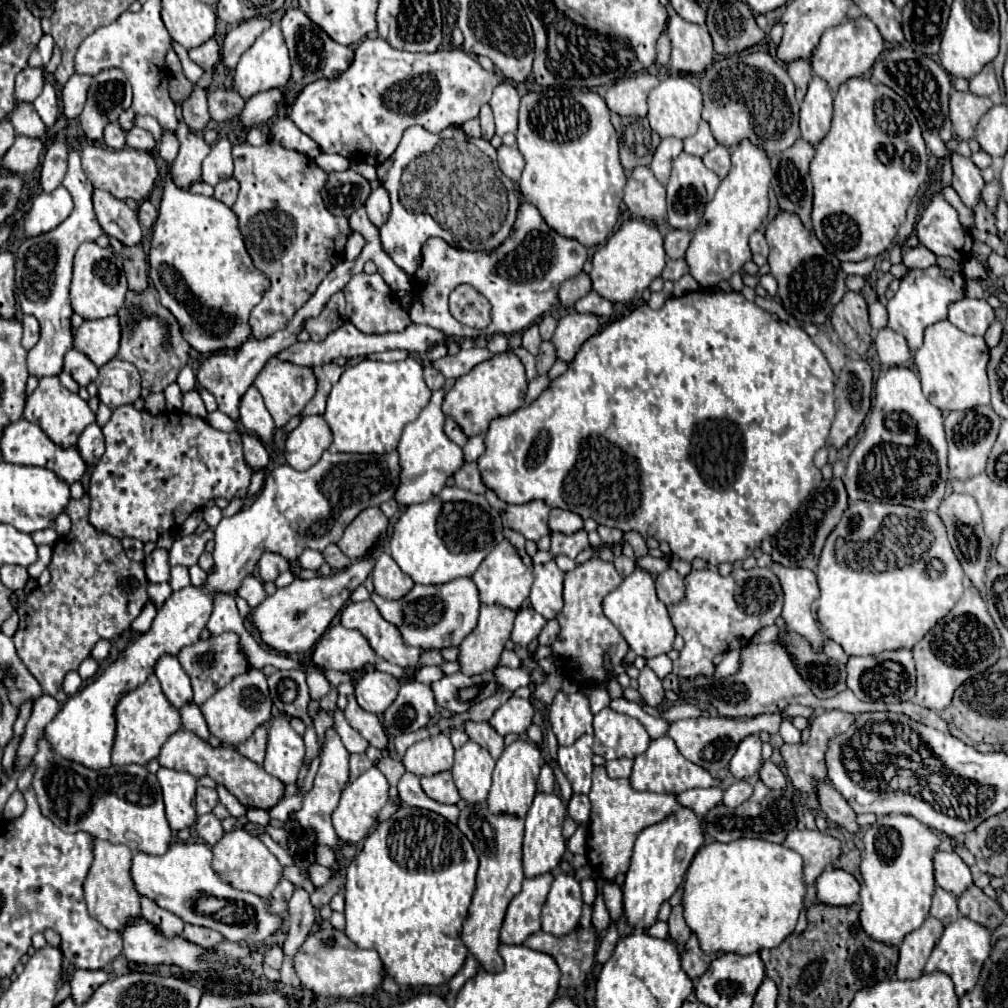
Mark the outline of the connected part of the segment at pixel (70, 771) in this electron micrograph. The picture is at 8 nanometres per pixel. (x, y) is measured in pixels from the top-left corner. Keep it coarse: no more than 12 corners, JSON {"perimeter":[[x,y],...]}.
{"perimeter":[[44,738],[32,762],[42,814],[132,852],[172,842],[144,766],[90,770]]}

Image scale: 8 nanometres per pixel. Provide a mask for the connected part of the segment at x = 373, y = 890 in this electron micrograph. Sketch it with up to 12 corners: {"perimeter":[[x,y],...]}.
{"perimeter":[[400,806],[348,866],[344,932],[398,984],[444,984],[478,856]]}

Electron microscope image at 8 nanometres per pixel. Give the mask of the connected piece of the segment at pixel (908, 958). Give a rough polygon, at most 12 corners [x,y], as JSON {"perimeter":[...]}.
{"perimeter":[[928,916],[900,944],[900,980],[914,980],[944,924]]}

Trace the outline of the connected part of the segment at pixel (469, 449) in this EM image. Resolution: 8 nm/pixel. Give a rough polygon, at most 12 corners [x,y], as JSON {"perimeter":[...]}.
{"perimeter":[[482,436],[464,446],[464,460],[474,462],[486,450]]}

